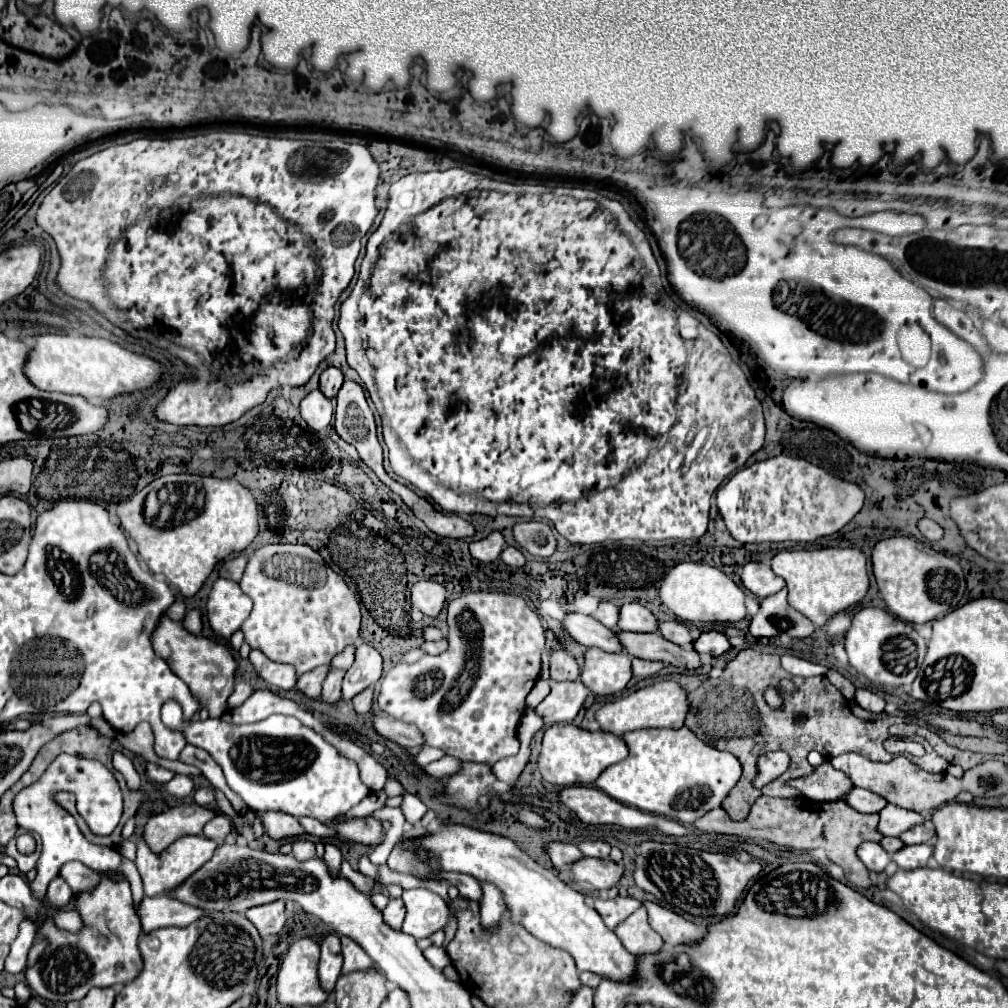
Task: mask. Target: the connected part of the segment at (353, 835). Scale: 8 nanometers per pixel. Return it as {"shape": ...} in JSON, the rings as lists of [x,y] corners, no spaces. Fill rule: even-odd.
{"shape":[[[354,818],[348,822],[334,822],[328,824],[330,828],[336,828],[342,836],[358,842],[358,844],[366,844],[366,846],[378,846],[384,840],[384,830],[382,824],[374,818]]]}

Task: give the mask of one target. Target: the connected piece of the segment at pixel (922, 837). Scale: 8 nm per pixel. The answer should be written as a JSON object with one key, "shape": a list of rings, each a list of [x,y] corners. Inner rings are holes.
{"shape":[[[916,824],[900,834],[900,840],[904,844],[926,844],[926,842],[932,842],[932,838],[934,838],[934,832],[930,832],[924,824]]]}

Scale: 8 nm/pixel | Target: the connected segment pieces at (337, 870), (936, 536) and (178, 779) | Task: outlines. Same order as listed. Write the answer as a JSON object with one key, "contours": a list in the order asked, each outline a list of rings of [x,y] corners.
{"contours":[[[[325,844],[323,858],[329,868],[331,875],[333,877],[341,876],[342,854],[340,854],[340,850],[338,850],[336,846],[332,846],[332,844]]],[[[922,518],[922,520],[918,522],[918,528],[920,528],[920,532],[922,532],[928,540],[932,540],[932,542],[936,542],[936,540],[940,540],[940,538],[944,536],[944,530],[942,530],[934,520],[928,520],[928,518]]],[[[176,774],[168,784],[164,784],[164,790],[174,794],[174,796],[188,796],[188,794],[192,794],[194,786],[192,786],[192,780],[188,776]]]]}

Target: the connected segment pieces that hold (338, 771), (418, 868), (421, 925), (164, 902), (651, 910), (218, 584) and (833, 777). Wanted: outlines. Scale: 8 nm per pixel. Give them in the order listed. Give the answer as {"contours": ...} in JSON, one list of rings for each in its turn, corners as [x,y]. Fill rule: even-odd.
{"contours":[[[[166,700],[162,704],[162,722],[168,728],[178,728],[184,732],[186,742],[204,748],[224,770],[228,786],[242,796],[250,810],[280,810],[292,816],[310,816],[320,822],[328,822],[334,816],[346,814],[352,806],[360,804],[372,792],[360,780],[358,764],[344,758],[330,742],[326,742],[318,732],[304,726],[300,720],[284,714],[274,714],[256,724],[228,724],[222,720],[208,718],[206,722],[184,722],[182,706],[176,700]]],[[[442,824],[438,832],[428,834],[426,838],[398,842],[388,856],[388,868],[414,876],[452,870],[470,874],[478,880],[488,880],[504,890],[504,898],[512,910],[512,920],[520,922],[542,942],[568,950],[580,972],[588,970],[614,982],[636,980],[638,958],[622,946],[612,930],[606,928],[600,914],[586,904],[584,894],[572,890],[552,870],[546,870],[528,858],[528,854],[524,854],[510,838],[466,826]]],[[[412,888],[402,892],[402,900],[406,906],[406,920],[402,926],[404,934],[428,938],[432,932],[446,926],[450,910],[438,894],[426,888]]],[[[158,894],[142,900],[138,916],[142,920],[142,930],[152,932],[164,926],[188,926],[204,918],[206,912],[202,908],[180,902],[170,894]]],[[[644,902],[648,908],[650,926],[662,936],[662,940],[670,946],[690,946],[692,942],[700,942],[704,938],[704,928],[686,920],[684,916],[662,908],[654,902]]],[[[218,578],[208,596],[206,610],[208,610],[208,622],[214,634],[228,640],[248,618],[252,610],[252,600],[248,594],[240,590],[236,582]]],[[[828,758],[820,766],[814,766],[814,772],[790,782],[800,794],[812,802],[832,802],[838,800],[844,790],[852,790],[846,774],[840,774]]]]}

